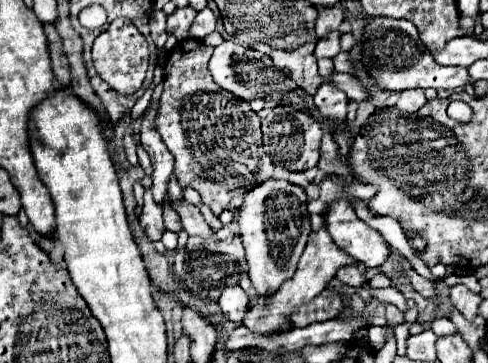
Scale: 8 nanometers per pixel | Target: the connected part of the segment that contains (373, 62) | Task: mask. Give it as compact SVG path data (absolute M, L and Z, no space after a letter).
M364 17L364 33L362 33L362 65L366 65L366 73L382 91L402 91L410 87L434 87L434 89L458 89L470 83L466 67L444 67L438 65L436 59L426 51L426 45L420 41L414 23L408 19L392 19L392 17Z

